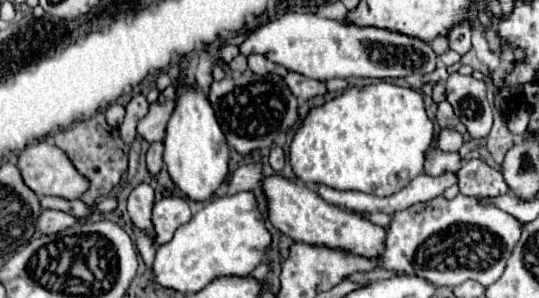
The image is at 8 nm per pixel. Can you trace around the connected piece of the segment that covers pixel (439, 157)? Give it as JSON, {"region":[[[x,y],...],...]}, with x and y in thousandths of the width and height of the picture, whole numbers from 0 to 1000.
{"region":[[[807,477],[788,510],[785,577],[796,591],[818,591],[829,577],[848,577],[855,564],[855,523],[848,510],[822,510]]]}

